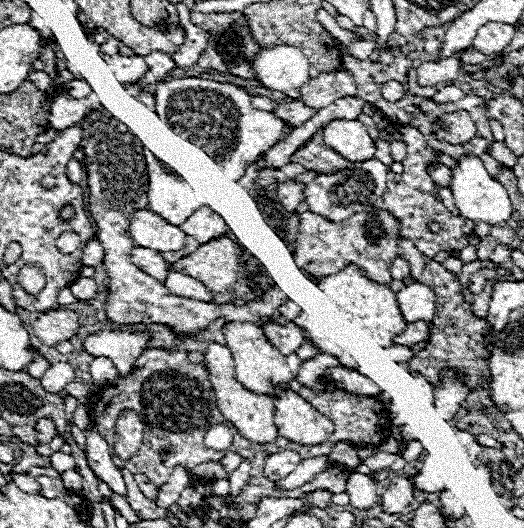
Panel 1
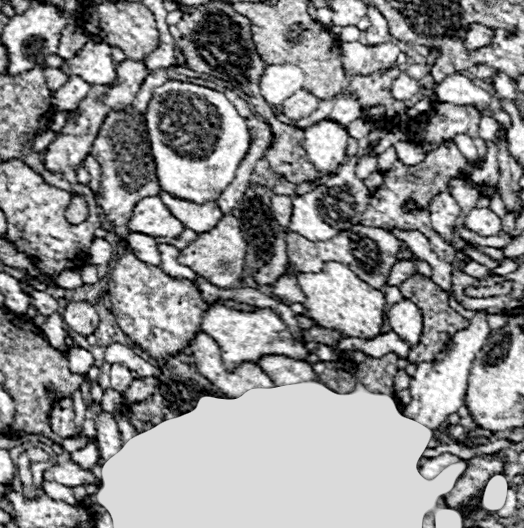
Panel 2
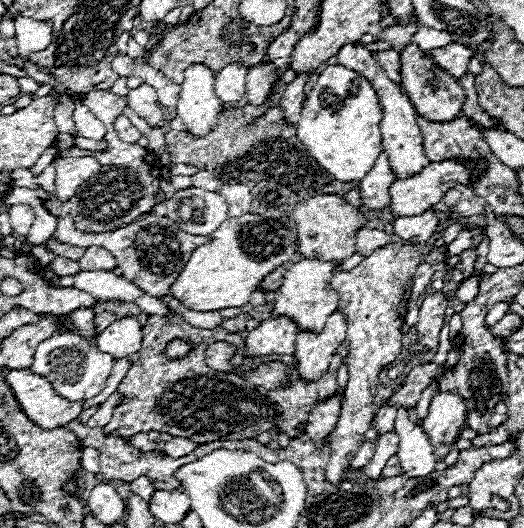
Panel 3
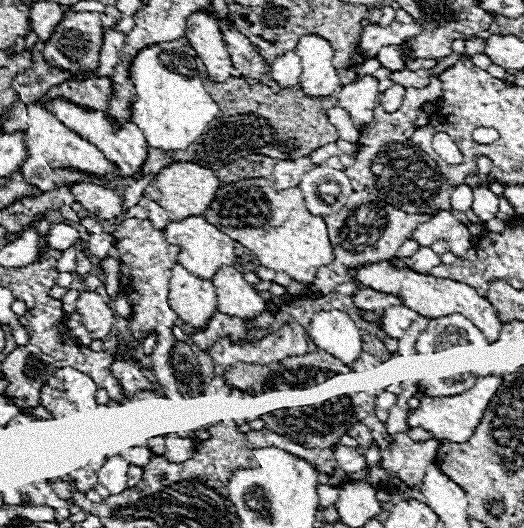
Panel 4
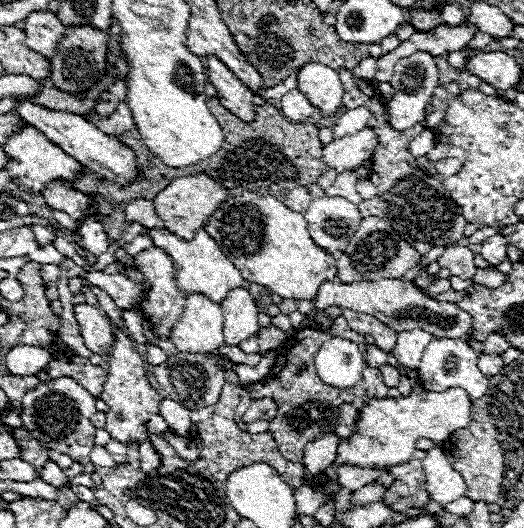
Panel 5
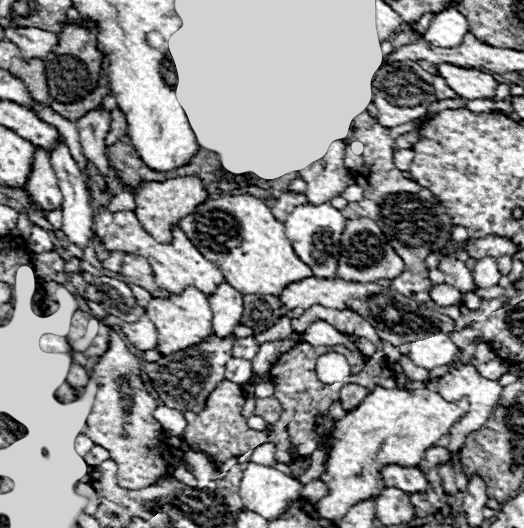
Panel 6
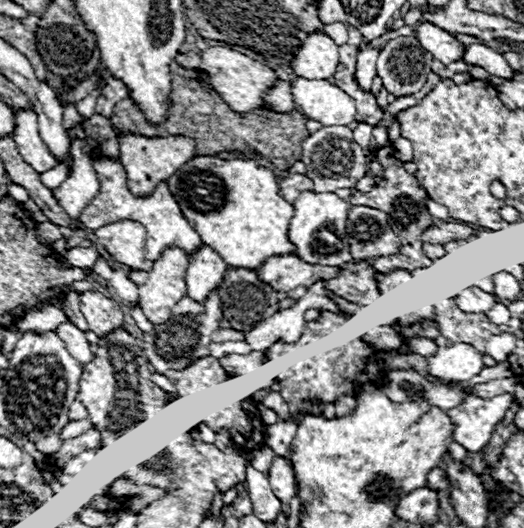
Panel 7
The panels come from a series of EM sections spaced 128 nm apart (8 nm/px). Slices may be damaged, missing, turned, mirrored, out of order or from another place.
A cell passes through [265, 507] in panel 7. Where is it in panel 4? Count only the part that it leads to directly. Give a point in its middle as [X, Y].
[286, 489]

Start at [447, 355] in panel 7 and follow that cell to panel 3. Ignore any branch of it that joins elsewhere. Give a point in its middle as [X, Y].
[122, 337]

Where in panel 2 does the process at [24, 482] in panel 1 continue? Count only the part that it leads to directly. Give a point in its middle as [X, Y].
[56, 490]

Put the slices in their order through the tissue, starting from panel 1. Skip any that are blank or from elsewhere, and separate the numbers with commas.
1, 2, 3, 4, 5, 6, 7

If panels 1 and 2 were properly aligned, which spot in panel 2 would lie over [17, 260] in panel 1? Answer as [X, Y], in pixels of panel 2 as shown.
[33, 251]

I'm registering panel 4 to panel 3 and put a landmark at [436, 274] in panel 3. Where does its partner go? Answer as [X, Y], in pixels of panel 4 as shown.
[92, 272]

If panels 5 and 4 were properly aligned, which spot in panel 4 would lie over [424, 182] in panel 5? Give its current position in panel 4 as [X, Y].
[410, 152]

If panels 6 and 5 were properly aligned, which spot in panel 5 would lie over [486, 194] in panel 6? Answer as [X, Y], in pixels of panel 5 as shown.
[493, 188]

